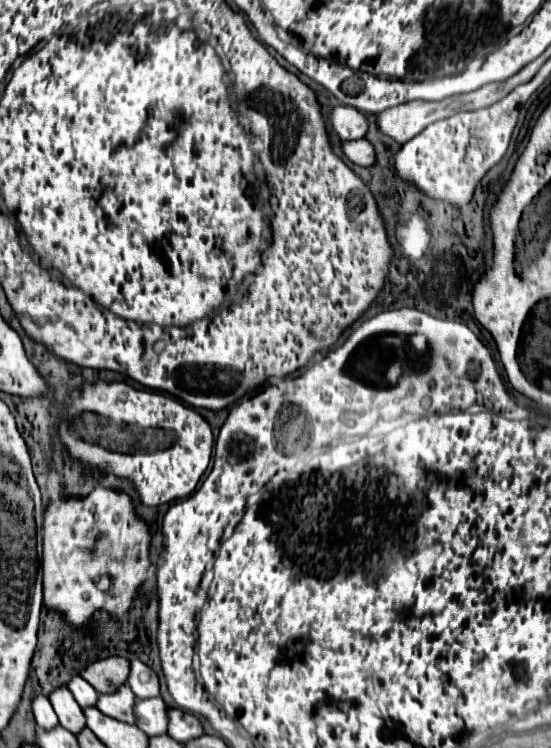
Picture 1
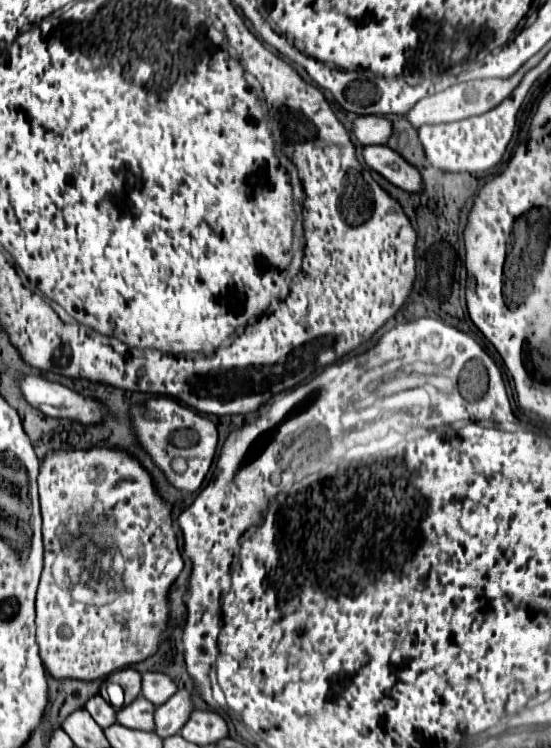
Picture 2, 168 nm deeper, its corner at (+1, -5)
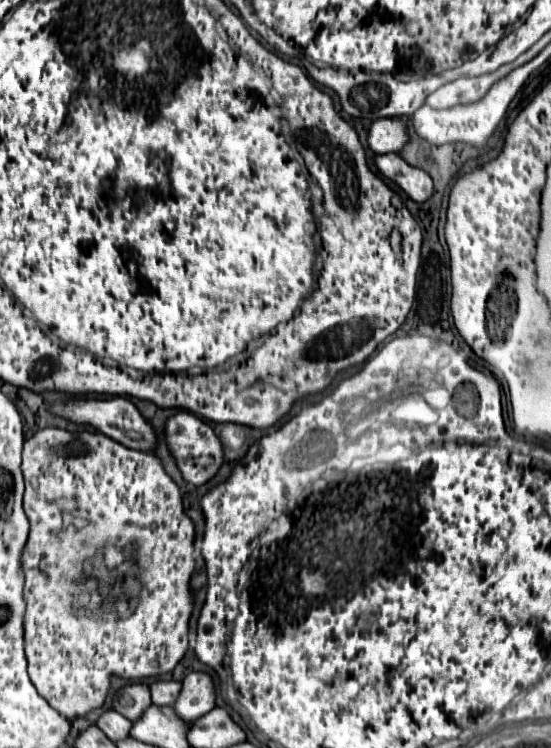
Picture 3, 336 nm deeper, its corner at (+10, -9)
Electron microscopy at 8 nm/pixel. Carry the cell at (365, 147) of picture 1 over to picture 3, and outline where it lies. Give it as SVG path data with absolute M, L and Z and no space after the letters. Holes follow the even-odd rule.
M398 153L378 155L376 165L382 171L382 175L398 183L408 193L410 199L422 203L432 197L434 185L432 185L430 175L426 175L426 171L418 167L410 167Z

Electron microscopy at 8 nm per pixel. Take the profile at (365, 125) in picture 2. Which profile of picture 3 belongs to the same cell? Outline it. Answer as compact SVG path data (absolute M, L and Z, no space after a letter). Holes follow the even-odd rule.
M378 119L368 131L368 145L374 153L398 153L406 147L408 125L402 119Z

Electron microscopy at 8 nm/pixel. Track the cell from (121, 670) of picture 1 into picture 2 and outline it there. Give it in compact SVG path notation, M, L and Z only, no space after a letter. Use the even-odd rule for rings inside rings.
M119 669L115 671L109 681L115 681L125 691L125 705L129 705L141 691L141 673L135 669Z

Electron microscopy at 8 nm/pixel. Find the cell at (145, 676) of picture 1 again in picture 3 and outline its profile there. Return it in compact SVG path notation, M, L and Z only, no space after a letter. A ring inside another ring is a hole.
M156 681L150 685L154 705L174 705L174 699L180 695L182 683L178 681Z

